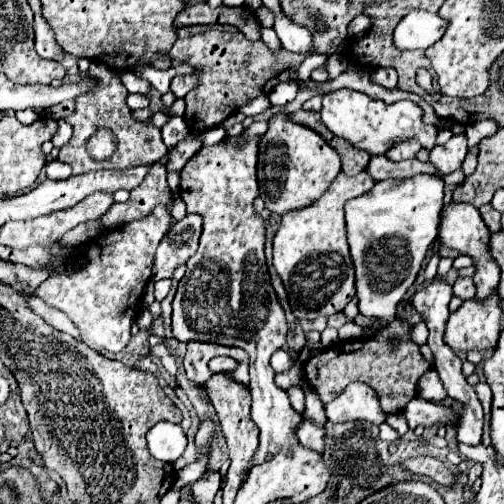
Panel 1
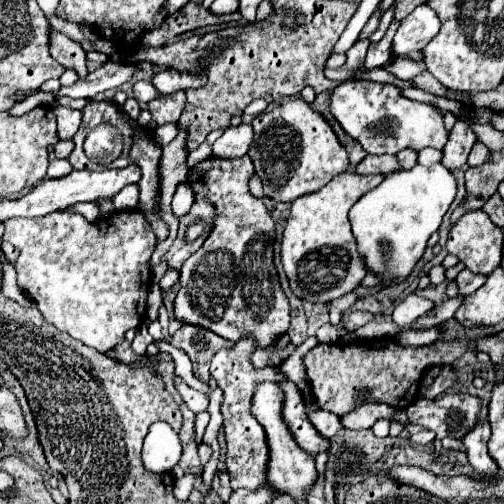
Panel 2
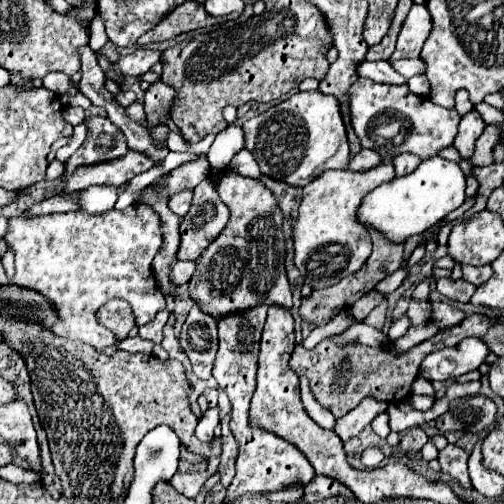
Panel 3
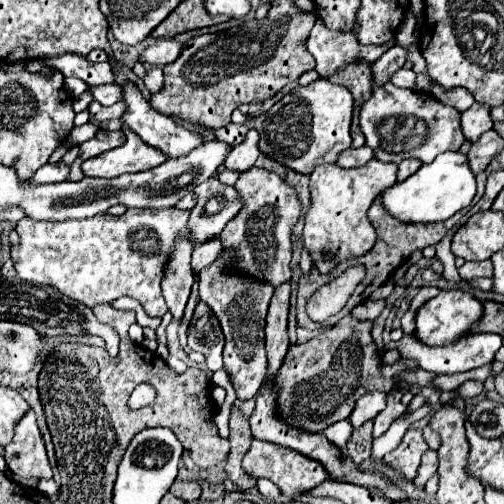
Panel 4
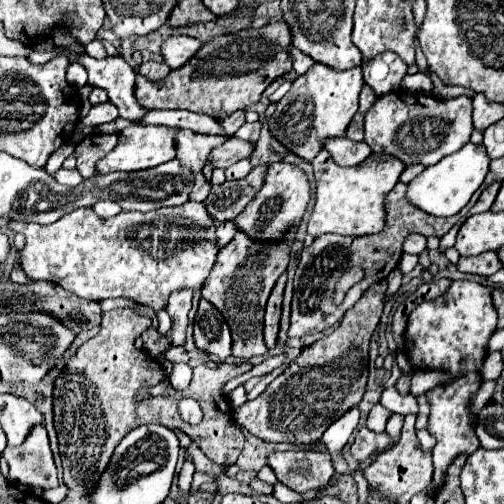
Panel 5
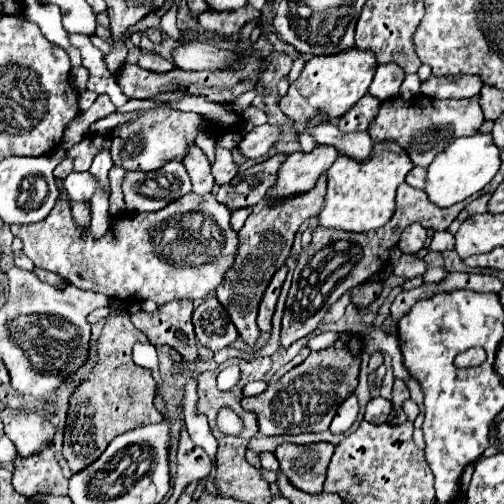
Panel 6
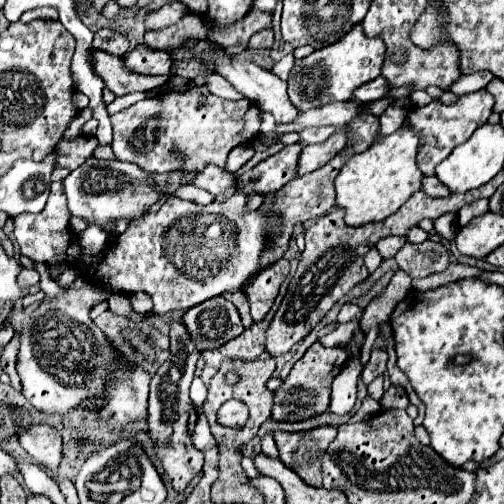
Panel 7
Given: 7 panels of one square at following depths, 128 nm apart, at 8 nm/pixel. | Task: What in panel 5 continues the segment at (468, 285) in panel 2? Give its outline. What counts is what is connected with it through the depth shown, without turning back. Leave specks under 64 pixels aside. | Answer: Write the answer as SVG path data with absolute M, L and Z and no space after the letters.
M484 252L472 258L460 258L458 270L466 274L478 274L478 276L490 276L500 270L500 260L494 252Z

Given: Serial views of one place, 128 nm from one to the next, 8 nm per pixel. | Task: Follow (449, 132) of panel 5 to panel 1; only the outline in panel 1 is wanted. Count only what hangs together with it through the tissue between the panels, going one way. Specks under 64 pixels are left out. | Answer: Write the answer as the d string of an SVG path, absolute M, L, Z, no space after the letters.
M336 90L336 92L326 94L324 108L322 108L322 122L332 134L346 138L352 146L362 148L370 154L384 154L390 148L390 144L404 138L416 138L426 150L432 150L438 128L424 124L420 116L422 116L420 108L410 100L384 104L380 100L374 100L354 90Z

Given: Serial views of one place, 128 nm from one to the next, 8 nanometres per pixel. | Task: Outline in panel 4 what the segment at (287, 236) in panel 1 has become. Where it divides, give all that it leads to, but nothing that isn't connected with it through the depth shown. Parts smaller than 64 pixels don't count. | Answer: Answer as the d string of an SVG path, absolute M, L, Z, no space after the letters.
M372 158L362 168L344 170L338 164L320 164L310 176L310 208L306 212L302 244L312 256L320 274L330 274L340 262L364 256L376 242L376 232L368 222L368 208L382 188L396 182L398 164L384 164Z

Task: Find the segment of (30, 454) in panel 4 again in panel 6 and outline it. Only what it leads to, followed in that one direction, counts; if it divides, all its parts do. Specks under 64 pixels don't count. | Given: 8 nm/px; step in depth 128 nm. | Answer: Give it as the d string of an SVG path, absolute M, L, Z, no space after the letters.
M48 444L32 456L16 456L12 486L18 494L28 498L37 493L66 496L68 480L58 466L54 446Z

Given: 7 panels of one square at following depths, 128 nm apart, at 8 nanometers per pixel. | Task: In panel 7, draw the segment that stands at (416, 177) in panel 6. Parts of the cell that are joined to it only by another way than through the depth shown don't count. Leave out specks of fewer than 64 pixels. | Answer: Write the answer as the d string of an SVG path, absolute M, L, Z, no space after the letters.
M424 176L422 178L422 190L428 194L428 196L448 196L448 188L444 188L442 184L438 184L436 176Z

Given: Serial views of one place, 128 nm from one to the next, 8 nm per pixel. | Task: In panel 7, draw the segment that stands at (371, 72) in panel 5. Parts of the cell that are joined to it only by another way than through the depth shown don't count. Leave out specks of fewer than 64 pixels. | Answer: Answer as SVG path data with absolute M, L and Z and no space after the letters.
M378 76L376 80L372 80L372 82L364 84L364 86L360 86L360 88L356 90L354 100L358 100L358 102L382 100L382 98L386 98L386 96L388 96L388 92L390 92L390 86L388 86L386 78L384 78L384 76Z

